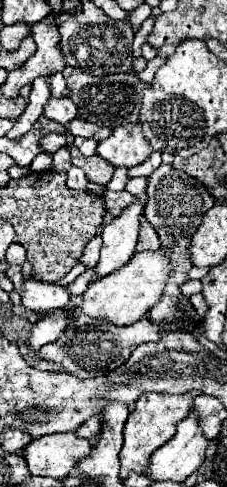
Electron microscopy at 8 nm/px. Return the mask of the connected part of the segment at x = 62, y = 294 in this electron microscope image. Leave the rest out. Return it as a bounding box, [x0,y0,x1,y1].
[22,279,72,313]

